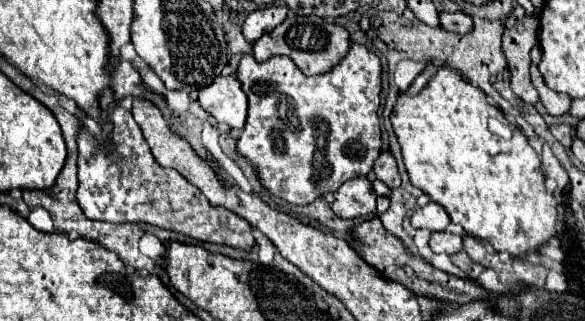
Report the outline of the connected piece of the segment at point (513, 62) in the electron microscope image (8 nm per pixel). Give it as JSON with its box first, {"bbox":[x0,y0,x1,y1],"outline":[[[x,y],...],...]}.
{"bbox":[502,17,538,103],"outline":[[[524,17],[504,29],[502,49],[512,73],[512,91],[526,103],[538,103],[538,91],[530,81],[530,49],[538,43],[538,19]]]}

